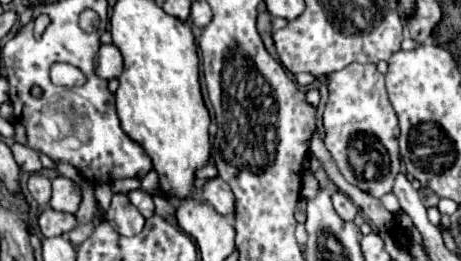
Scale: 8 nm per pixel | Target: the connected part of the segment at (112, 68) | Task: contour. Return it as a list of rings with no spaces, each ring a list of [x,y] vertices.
[[[103,44],[97,52],[97,60],[95,60],[95,68],[97,74],[105,80],[117,78],[121,76],[123,70],[123,56],[119,52],[119,48],[115,44]]]

